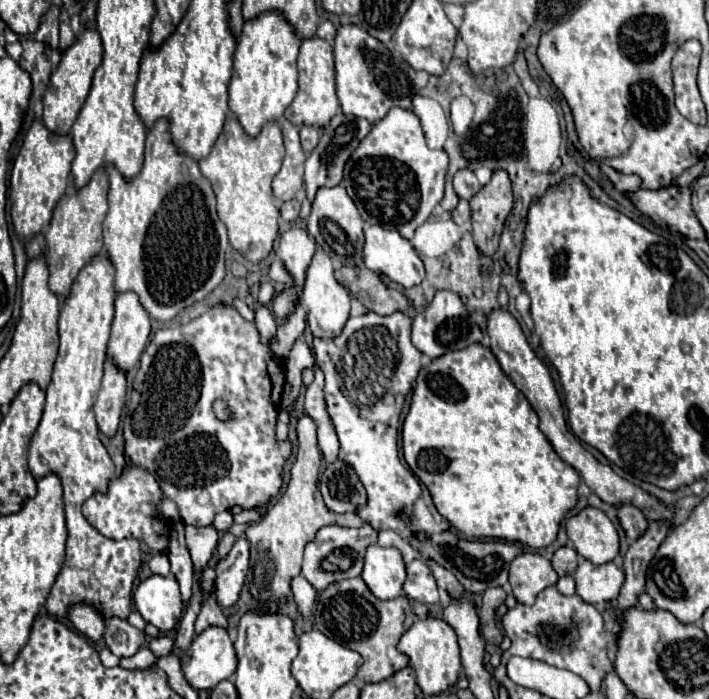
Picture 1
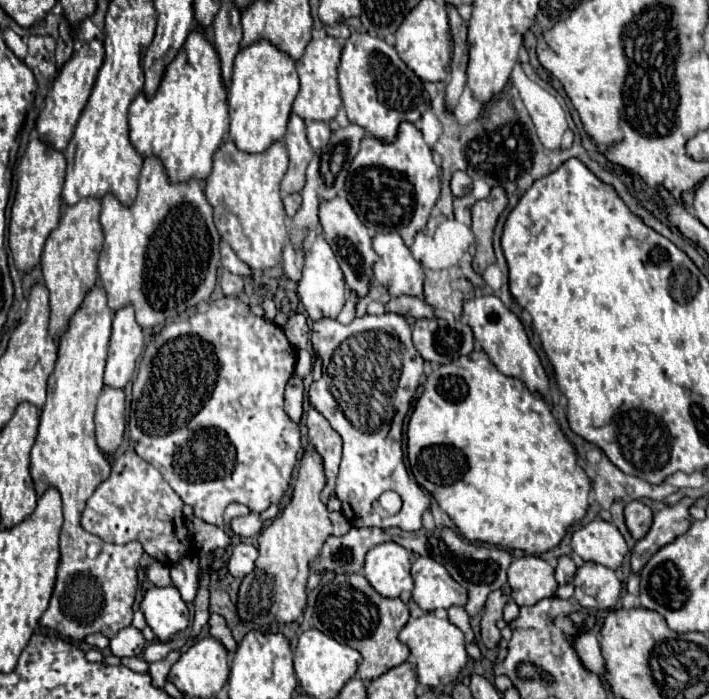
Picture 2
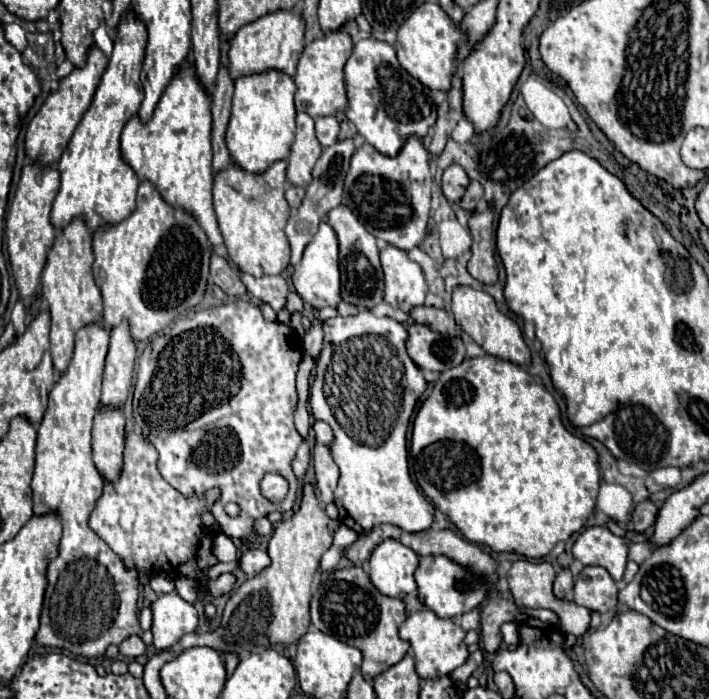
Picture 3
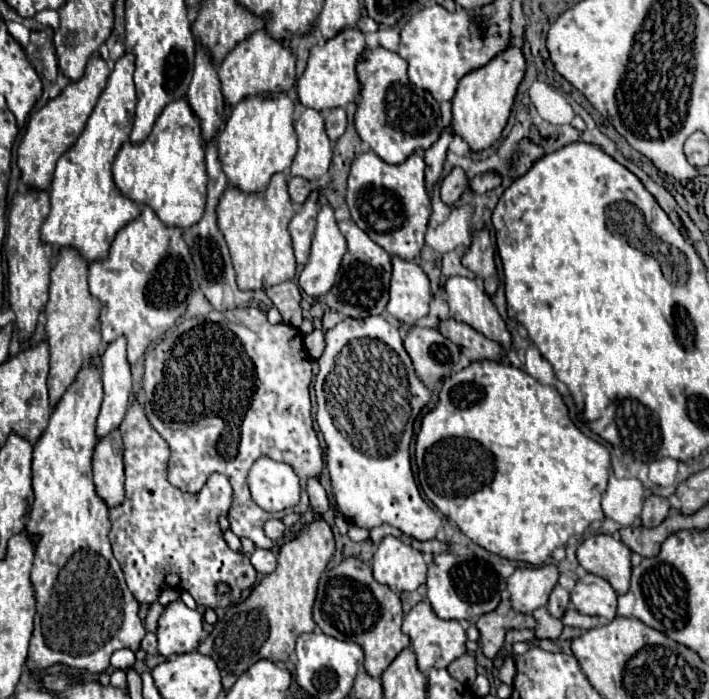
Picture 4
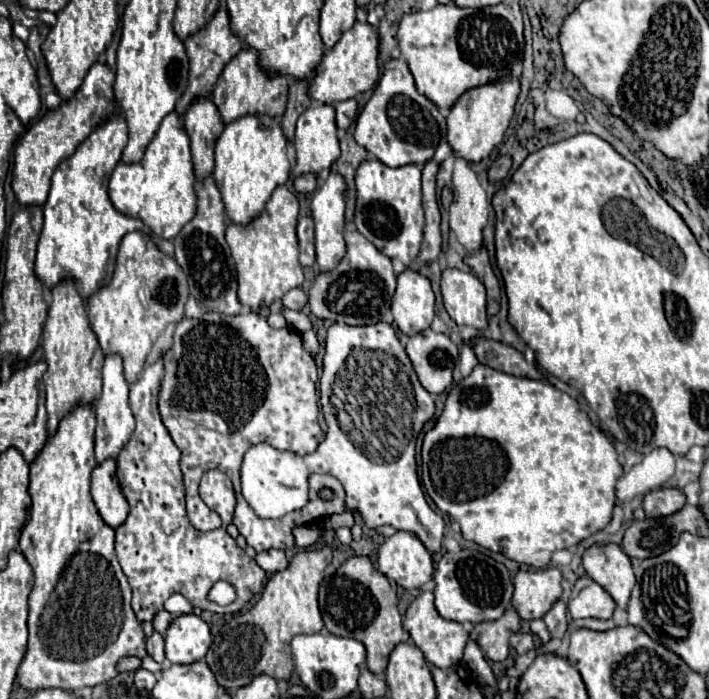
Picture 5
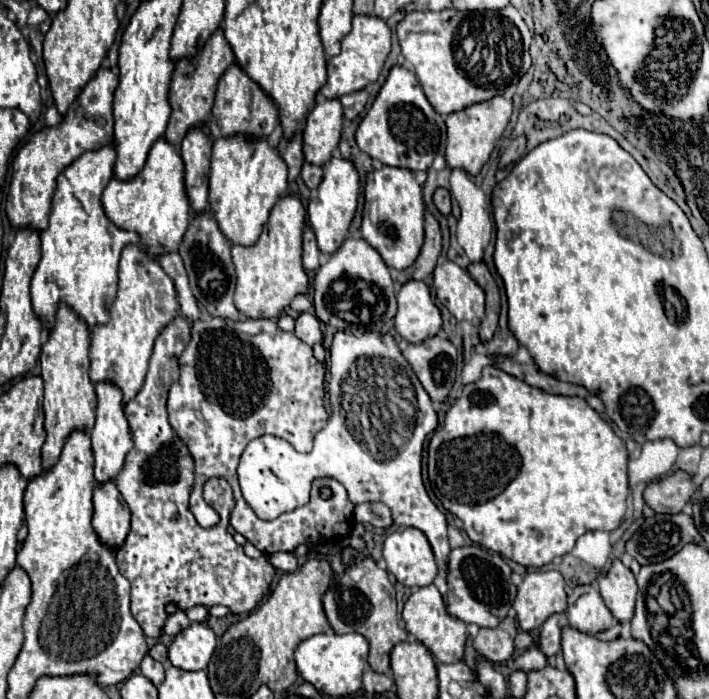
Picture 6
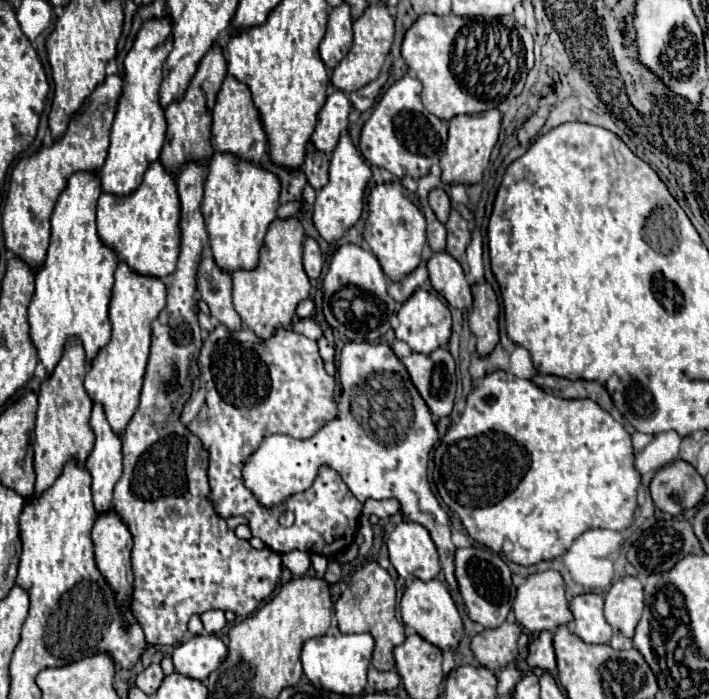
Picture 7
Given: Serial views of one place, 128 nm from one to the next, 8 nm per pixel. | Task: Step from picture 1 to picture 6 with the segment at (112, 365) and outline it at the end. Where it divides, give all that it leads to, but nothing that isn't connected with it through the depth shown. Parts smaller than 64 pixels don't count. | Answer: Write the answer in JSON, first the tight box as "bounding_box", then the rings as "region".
{"bounding_box":[92,480,130,548],"region":[[[114,480],[94,486],[94,518],[92,526],[104,544],[118,548],[130,528],[130,510],[124,504]]]}

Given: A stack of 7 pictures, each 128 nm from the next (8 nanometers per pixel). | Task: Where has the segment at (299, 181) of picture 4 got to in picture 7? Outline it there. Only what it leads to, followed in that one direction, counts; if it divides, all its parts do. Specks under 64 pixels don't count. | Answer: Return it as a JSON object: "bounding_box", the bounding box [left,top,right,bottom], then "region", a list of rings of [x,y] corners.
{"bounding_box":[304,150,328,190],"region":[[[308,150],[304,160],[304,174],[314,190],[320,190],[328,182],[328,156],[318,150]]]}

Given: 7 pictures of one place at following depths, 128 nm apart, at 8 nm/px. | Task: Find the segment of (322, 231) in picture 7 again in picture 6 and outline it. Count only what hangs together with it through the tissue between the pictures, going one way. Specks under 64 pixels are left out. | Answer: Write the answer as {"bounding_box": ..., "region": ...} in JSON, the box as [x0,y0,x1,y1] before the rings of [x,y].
{"bounding_box":[308,158,360,256],"region":[[[332,158],[322,168],[324,168],[324,178],[322,178],[318,190],[314,192],[314,196],[310,198],[308,218],[310,218],[312,230],[314,230],[316,238],[318,238],[320,252],[332,256],[342,246],[342,242],[346,238],[346,230],[350,228],[350,222],[354,218],[354,212],[356,212],[356,206],[358,206],[360,182],[358,182],[358,174],[356,174],[350,160]]]}

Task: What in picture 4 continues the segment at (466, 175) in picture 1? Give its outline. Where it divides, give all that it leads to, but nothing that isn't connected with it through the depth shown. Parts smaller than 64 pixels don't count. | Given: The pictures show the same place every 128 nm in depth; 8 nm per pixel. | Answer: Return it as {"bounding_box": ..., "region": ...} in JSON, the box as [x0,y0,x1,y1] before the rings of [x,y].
{"bounding_box":[440,166,468,206],"region":[[[454,166],[450,170],[450,174],[444,176],[442,184],[440,184],[440,196],[442,196],[442,202],[452,206],[464,192],[466,192],[466,186],[468,186],[468,178],[464,174],[464,170],[460,166]]]}

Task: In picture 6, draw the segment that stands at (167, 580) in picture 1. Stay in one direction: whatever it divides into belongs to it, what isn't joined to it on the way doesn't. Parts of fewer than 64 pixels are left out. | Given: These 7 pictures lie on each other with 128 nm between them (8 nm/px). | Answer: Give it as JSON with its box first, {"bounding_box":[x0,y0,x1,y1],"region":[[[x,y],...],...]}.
{"bounding_box":[168,622,214,670],"region":[[[192,622],[174,636],[168,646],[168,658],[172,666],[182,670],[206,670],[214,648],[214,632],[202,622]]]}

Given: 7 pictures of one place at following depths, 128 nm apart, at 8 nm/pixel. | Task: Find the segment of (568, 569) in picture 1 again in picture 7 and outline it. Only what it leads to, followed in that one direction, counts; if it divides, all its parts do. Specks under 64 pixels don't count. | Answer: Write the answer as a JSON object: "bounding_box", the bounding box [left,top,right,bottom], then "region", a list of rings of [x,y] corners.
{"bounding_box":[528,630,556,672],"region":[[[544,630],[540,632],[538,638],[532,640],[532,644],[528,646],[528,664],[530,666],[538,666],[546,672],[552,672],[556,668],[556,654],[554,654],[554,642],[552,642],[552,632]]]}

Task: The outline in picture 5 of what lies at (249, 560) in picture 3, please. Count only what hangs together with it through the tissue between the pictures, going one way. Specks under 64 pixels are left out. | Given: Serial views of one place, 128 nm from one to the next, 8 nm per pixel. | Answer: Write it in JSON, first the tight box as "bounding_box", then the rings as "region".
{"bounding_box":[256,550,288,574],"region":[[[266,550],[266,552],[258,552],[256,554],[256,564],[268,572],[268,574],[274,574],[278,570],[284,570],[288,566],[288,560],[286,560],[286,552],[284,550]]]}

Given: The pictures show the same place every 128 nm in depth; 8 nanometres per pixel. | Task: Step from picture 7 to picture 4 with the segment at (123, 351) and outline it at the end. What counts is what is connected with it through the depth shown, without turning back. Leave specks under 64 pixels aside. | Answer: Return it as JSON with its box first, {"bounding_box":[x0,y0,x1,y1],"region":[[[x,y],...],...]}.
{"bounding_box":[90,206,198,364],"region":[[[142,206],[140,216],[128,222],[122,230],[118,230],[106,258],[94,260],[90,264],[90,292],[102,302],[100,312],[102,338],[104,342],[112,342],[118,336],[126,336],[130,364],[144,356],[150,344],[158,340],[186,312],[188,296],[196,292],[196,288],[198,288],[196,264],[192,260],[192,250],[184,242],[184,230],[166,226],[150,206]]]}

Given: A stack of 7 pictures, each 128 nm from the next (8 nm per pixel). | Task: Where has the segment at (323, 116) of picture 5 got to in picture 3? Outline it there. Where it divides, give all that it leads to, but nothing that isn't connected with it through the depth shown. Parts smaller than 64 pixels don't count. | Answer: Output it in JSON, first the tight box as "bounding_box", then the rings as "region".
{"bounding_box":[286,112,322,188],"region":[[[306,112],[296,114],[296,136],[288,154],[286,178],[292,186],[306,188],[312,182],[312,168],[322,154],[322,146],[314,134],[314,120]]]}

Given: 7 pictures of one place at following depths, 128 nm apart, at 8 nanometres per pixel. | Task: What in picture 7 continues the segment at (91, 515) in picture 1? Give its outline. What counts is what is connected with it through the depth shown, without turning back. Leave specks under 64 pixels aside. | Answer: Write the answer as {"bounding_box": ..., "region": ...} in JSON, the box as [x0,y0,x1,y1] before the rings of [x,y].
{"bounding_box":[114,160,282,644],"region":[[[188,160],[184,162],[184,166],[180,168],[180,174],[178,174],[178,196],[180,196],[180,202],[182,202],[182,222],[180,222],[180,228],[182,228],[182,248],[180,248],[180,258],[178,258],[178,266],[176,266],[176,272],[174,272],[174,282],[172,286],[168,288],[168,304],[166,308],[160,312],[160,316],[152,322],[152,348],[150,348],[150,358],[148,358],[148,368],[146,368],[146,376],[144,376],[144,388],[142,388],[142,396],[140,396],[140,406],[136,408],[134,416],[130,418],[130,422],[126,424],[124,428],[124,434],[122,434],[122,452],[124,452],[124,472],[120,476],[120,480],[116,482],[116,488],[114,488],[114,510],[120,514],[120,518],[126,522],[132,538],[134,538],[134,546],[132,546],[132,568],[134,568],[134,586],[132,586],[132,614],[136,616],[136,620],[140,622],[144,634],[146,634],[146,640],[148,644],[176,644],[184,638],[186,634],[186,624],[188,624],[188,618],[192,614],[202,614],[206,610],[214,610],[214,608],[220,608],[220,610],[232,610],[236,616],[240,618],[246,618],[250,616],[258,604],[268,598],[272,594],[272,590],[276,588],[276,584],[280,582],[280,572],[282,572],[282,562],[280,562],[280,554],[272,552],[270,548],[264,548],[264,550],[254,550],[248,540],[240,540],[236,538],[234,530],[228,530],[226,522],[222,518],[216,516],[216,512],[212,510],[212,504],[208,502],[208,478],[206,478],[206,460],[208,460],[208,452],[204,452],[200,440],[196,436],[192,436],[178,420],[178,414],[180,414],[180,408],[182,408],[182,402],[188,400],[190,396],[190,390],[192,390],[192,380],[198,372],[196,368],[196,356],[198,356],[198,350],[200,350],[200,344],[202,344],[202,334],[200,334],[200,328],[198,328],[198,322],[196,322],[196,302],[194,302],[194,290],[196,290],[196,266],[198,266],[198,260],[200,260],[200,254],[204,250],[204,246],[208,246],[208,230],[206,230],[206,224],[204,224],[204,216],[202,216],[202,194],[204,194],[204,166],[202,162],[198,160]]]}

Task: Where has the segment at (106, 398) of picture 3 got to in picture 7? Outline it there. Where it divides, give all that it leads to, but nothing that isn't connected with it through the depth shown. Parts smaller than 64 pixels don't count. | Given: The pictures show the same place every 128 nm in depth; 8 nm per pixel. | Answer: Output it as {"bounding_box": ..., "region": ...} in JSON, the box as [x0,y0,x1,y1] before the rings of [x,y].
{"bounding_box":[86,404,122,512],"region":[[[94,404],[90,420],[96,442],[86,458],[86,468],[92,476],[92,496],[96,512],[106,512],[112,506],[112,490],[122,476],[122,438],[110,428],[104,406]]]}

